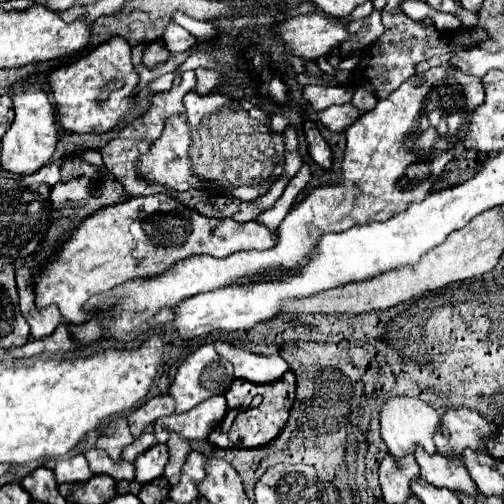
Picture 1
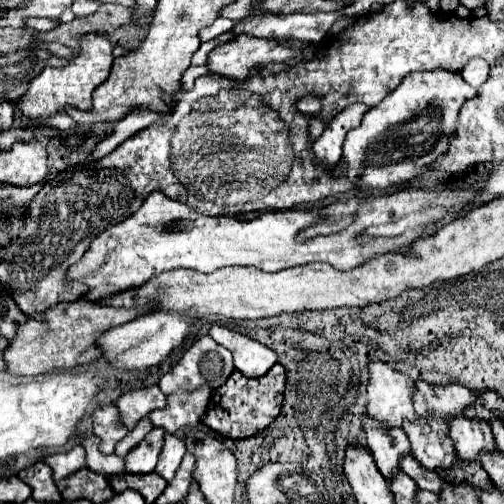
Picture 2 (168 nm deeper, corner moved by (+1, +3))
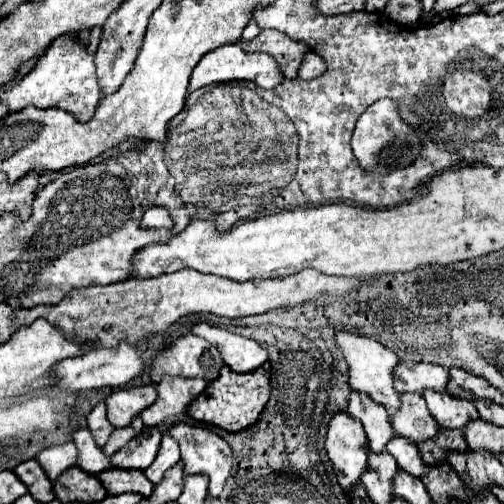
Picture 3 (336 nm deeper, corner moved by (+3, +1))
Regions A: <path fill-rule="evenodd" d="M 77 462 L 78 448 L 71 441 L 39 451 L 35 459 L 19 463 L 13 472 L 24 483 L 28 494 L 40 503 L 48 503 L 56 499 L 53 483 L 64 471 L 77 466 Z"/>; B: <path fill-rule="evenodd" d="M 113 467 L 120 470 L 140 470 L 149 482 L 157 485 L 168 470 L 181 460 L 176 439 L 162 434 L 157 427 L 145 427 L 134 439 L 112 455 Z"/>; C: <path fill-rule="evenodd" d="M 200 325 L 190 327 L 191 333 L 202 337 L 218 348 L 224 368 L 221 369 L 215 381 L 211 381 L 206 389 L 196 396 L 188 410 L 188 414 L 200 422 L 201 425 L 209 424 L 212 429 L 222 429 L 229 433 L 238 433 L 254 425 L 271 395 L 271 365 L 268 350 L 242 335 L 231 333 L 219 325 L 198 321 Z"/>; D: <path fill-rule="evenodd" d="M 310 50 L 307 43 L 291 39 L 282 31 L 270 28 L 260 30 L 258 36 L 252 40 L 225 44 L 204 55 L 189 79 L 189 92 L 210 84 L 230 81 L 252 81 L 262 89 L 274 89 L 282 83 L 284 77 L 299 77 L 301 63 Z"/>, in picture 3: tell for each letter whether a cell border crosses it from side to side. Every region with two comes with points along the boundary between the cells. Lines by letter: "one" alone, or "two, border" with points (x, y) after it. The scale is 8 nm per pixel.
A: two, border (35, 457), (35, 460), (52, 483)
B: two, border (163, 435), (155, 457), (151, 464), (143, 471)
C: two, border (268, 362), (263, 362), (249, 372), (235, 372), (225, 365)
D: two, border (241, 42), (240, 45), (247, 51), (266, 51), (278, 64), (284, 76)

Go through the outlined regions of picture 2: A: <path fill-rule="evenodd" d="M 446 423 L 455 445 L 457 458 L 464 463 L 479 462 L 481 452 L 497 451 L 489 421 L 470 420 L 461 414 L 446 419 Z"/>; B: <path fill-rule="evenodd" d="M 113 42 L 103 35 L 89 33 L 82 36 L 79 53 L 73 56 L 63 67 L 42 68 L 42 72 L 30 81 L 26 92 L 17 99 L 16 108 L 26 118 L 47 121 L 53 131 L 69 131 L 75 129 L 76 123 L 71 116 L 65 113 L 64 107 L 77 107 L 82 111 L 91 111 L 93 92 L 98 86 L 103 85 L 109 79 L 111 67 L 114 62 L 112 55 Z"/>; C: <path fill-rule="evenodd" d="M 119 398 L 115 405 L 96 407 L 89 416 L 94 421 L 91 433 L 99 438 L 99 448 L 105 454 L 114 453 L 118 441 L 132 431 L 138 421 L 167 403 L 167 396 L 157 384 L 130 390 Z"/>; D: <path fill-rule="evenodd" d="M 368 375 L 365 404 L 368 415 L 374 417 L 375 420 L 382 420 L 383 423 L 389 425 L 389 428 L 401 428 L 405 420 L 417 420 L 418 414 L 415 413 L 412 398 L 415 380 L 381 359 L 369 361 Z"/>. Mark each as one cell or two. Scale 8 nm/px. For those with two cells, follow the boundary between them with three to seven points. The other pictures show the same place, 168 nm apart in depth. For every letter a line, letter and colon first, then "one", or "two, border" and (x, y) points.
A: one
B: one
C: two, border (116, 404), (115, 407), (119, 421), (128, 432)
D: one

